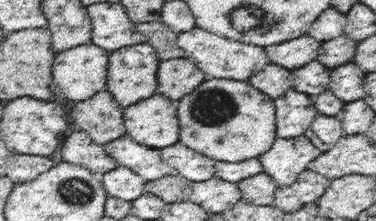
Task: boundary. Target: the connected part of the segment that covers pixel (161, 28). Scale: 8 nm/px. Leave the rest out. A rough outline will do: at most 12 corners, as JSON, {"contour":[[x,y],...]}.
{"contour":[[162,20],[137,23],[161,61],[182,58],[177,33]]}

